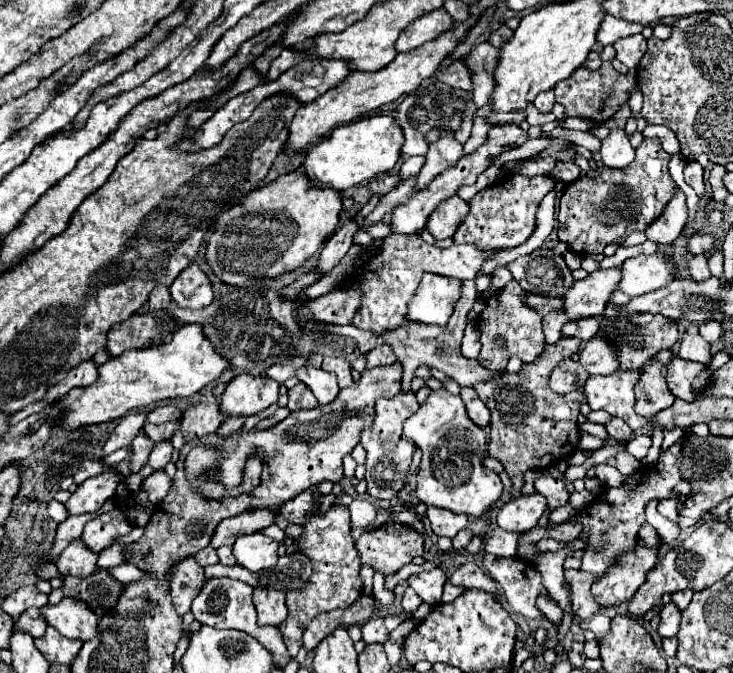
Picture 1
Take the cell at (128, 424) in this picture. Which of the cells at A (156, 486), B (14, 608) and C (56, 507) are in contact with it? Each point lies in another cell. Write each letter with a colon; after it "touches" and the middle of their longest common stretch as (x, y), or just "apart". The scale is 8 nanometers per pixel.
A: apart
B: apart
C: apart

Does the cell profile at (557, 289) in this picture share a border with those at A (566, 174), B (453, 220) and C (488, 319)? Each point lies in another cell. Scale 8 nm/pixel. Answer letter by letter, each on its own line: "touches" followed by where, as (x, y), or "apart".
A: apart
B: apart
C: touches (519, 285)

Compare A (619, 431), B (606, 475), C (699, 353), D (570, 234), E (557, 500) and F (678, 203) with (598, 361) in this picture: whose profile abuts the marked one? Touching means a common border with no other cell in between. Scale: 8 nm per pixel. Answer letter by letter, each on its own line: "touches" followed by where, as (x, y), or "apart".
A: apart
B: apart
C: apart
D: apart
E: apart
F: apart

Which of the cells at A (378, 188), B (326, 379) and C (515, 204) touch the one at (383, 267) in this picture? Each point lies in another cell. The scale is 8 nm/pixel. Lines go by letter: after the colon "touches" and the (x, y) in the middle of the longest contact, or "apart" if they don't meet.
A: apart
B: apart
C: touches (478, 247)

